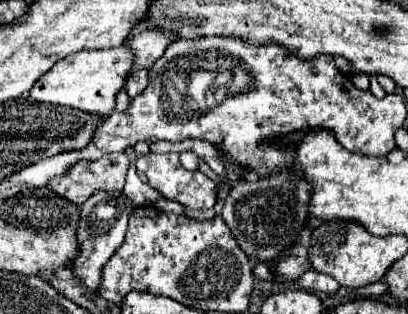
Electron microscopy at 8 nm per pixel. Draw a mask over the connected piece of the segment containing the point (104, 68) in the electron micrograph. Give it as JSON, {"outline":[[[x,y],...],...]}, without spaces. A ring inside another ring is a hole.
{"outline":[[[126,46],[108,48],[108,50],[90,50],[90,52],[76,52],[58,60],[50,72],[46,72],[30,90],[30,98],[36,102],[50,102],[60,106],[78,108],[90,114],[108,116],[116,102],[114,96],[122,88],[126,74],[132,68],[132,54]]]}

